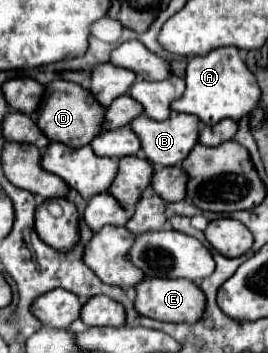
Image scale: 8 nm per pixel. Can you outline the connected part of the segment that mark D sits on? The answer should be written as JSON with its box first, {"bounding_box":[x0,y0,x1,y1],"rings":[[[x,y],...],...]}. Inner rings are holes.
{"bounding_box":[36,81,106,149],"rings":[[[52,81],[46,87],[46,95],[40,105],[36,123],[46,133],[48,139],[60,141],[60,143],[76,149],[76,147],[90,145],[92,139],[102,133],[100,123],[104,121],[104,111],[106,109],[100,107],[100,103],[96,103],[94,95],[88,89],[84,89],[76,83],[70,83],[70,81]]]}

